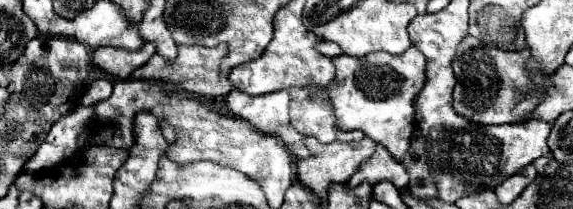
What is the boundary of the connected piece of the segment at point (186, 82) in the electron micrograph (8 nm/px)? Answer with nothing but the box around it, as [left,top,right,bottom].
[131,45,233,97]

